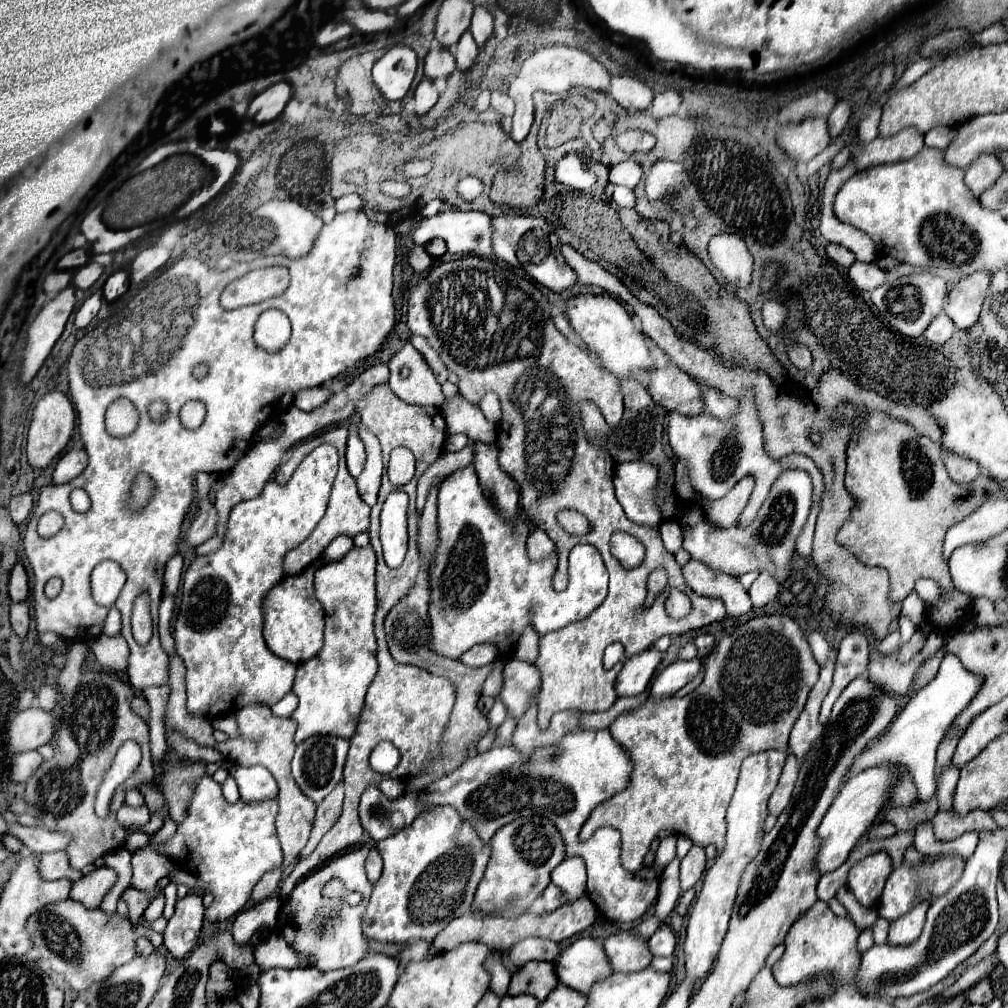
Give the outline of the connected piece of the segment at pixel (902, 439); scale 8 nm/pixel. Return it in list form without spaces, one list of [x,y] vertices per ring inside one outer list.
[[[842,403],[834,411],[834,421],[852,425],[852,439],[846,449],[844,487],[856,501],[836,541],[864,565],[878,565],[890,573],[892,601],[902,601],[914,589],[918,577],[934,579],[950,593],[950,599],[930,607],[928,621],[934,627],[964,623],[972,597],[952,589],[948,565],[942,561],[944,535],[952,525],[976,511],[988,497],[1004,495],[1004,489],[1000,485],[990,485],[982,475],[970,485],[954,483],[946,473],[942,449],[928,437],[918,435],[912,425],[892,419],[888,413]]]

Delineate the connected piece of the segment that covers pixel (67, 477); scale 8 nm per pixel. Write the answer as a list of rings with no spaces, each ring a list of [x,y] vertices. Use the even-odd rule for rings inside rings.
[[[70,449],[66,451],[56,467],[54,467],[54,473],[52,473],[52,485],[64,485],[68,481],[72,481],[74,477],[78,477],[84,469],[86,469],[86,463],[88,463],[88,457],[84,453],[84,449]]]

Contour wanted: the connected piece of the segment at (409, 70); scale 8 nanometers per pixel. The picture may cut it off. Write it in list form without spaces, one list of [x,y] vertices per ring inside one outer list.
[[[394,45],[372,67],[372,79],[386,99],[402,99],[416,75],[416,53],[406,45]]]

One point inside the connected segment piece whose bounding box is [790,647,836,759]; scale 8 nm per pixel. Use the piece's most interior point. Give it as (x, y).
(806, 729)

